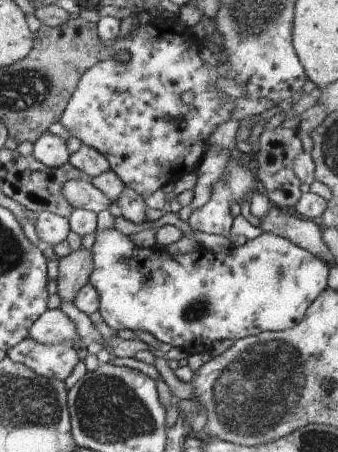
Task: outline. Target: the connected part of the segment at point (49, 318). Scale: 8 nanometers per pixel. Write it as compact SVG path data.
M47 309L31 326L29 337L45 345L68 344L73 346L79 338L73 320L61 309Z

